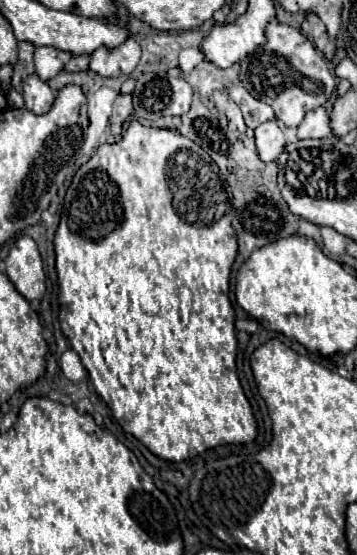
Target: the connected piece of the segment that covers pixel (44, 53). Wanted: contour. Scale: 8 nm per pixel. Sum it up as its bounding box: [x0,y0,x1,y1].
[35,47,71,81]

